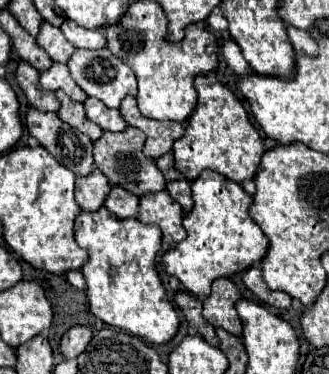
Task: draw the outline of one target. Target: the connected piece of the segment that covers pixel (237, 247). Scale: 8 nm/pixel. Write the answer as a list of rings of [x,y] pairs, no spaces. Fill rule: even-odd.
[[[202,171],[202,175],[192,183],[192,197],[194,209],[184,217],[184,229],[188,231],[188,237],[164,253],[162,267],[194,297],[206,299],[214,279],[232,277],[260,263],[268,253],[270,243],[264,231],[248,215],[252,197],[242,189],[242,185],[224,179],[214,171]]]

